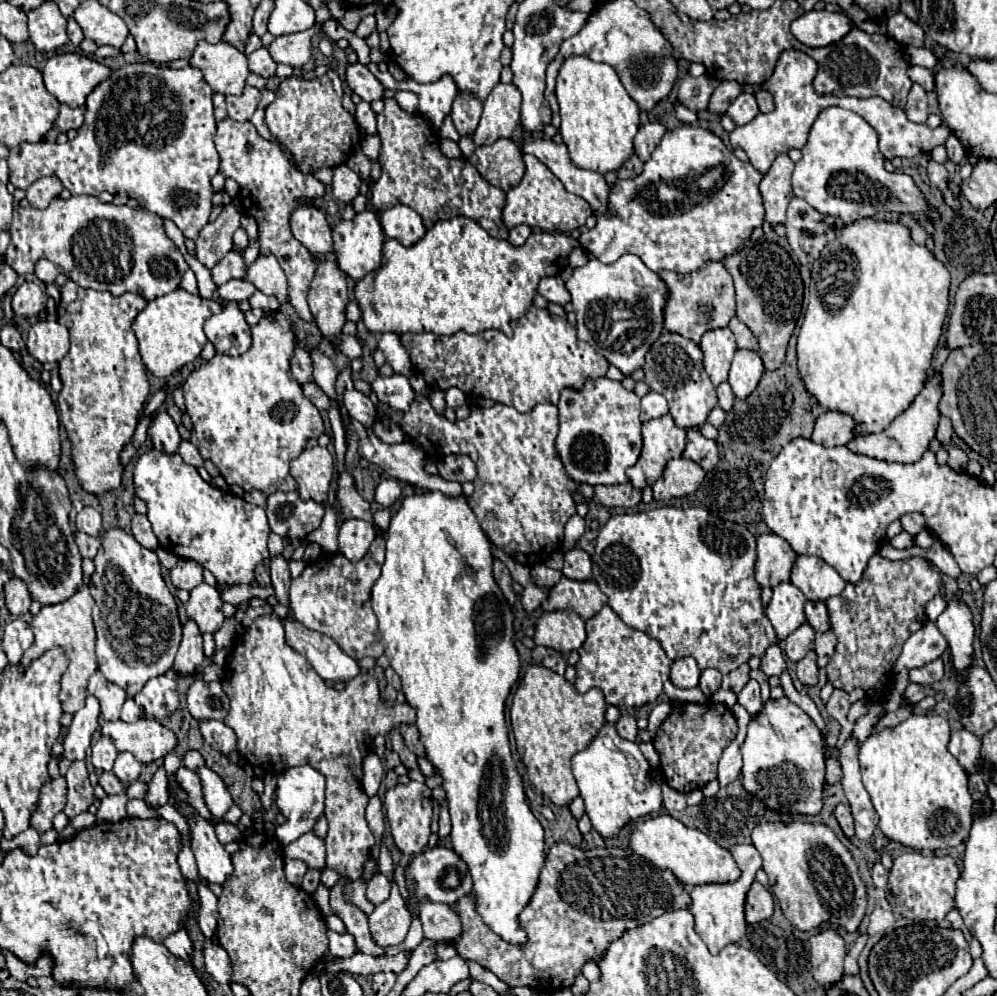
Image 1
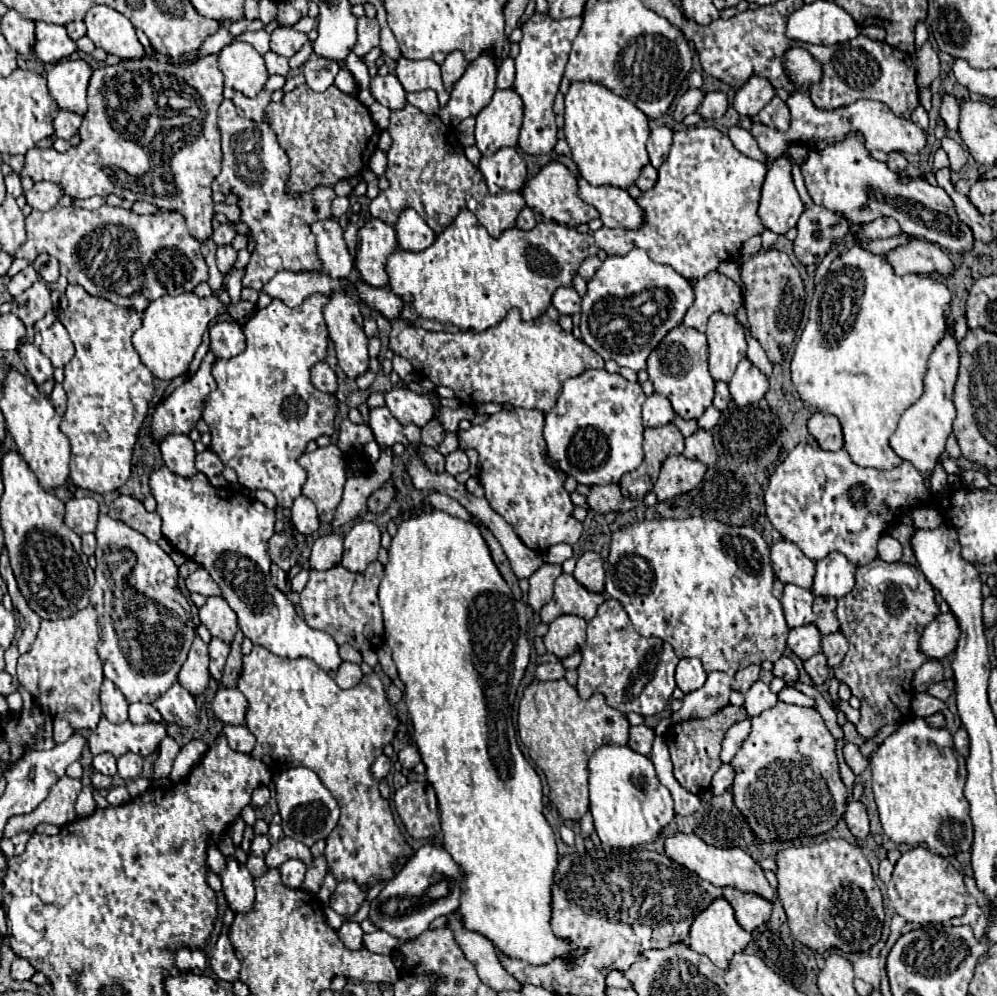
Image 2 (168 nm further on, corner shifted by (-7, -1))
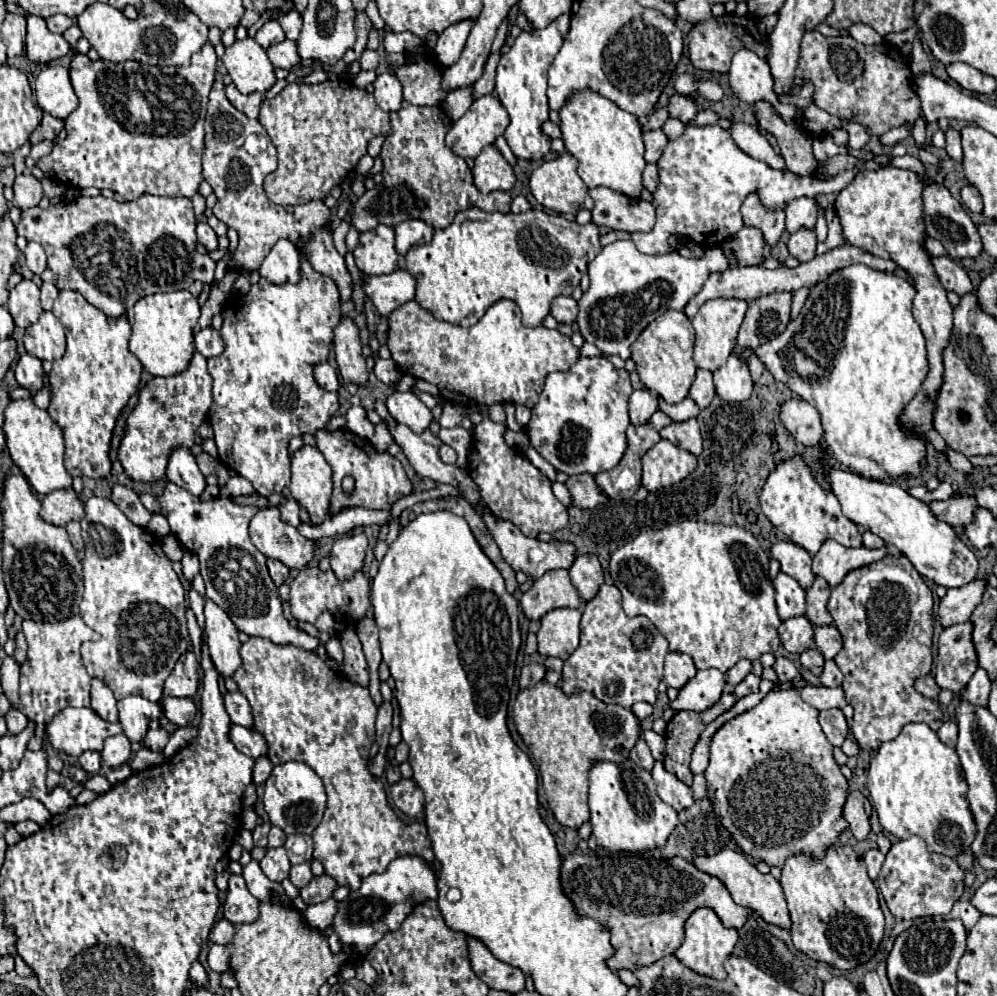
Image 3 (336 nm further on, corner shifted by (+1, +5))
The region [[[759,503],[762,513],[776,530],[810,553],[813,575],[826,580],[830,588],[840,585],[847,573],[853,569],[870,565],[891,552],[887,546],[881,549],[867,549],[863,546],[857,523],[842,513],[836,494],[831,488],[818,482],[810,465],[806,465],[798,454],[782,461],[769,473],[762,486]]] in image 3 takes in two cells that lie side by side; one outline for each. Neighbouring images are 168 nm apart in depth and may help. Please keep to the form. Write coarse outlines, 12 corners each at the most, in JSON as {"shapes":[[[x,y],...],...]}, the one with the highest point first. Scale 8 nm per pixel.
{"shapes":[[[800,455],[769,473],[762,513],[811,556],[863,546]],[[825,541],[812,556],[812,573],[830,588],[848,572],[890,552],[887,546],[844,547]]]}

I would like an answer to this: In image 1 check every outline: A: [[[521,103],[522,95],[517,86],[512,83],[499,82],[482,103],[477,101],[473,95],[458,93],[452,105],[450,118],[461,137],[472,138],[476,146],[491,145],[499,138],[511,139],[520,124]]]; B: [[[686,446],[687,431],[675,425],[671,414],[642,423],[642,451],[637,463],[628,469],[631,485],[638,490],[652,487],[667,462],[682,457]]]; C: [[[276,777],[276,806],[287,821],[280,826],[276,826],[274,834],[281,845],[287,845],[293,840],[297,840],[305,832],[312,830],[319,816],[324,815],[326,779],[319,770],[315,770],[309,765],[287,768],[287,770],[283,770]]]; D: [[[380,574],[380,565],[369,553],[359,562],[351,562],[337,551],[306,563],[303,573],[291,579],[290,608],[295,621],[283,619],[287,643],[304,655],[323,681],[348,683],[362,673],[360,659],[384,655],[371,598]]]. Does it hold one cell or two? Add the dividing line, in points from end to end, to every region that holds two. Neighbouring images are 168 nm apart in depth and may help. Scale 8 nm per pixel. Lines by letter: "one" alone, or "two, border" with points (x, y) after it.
A: two, border (482, 102), (480, 118), (472, 137)
B: one
C: one
D: two, border (295, 620), (297, 619), (311, 630), (328, 635), (357, 661)

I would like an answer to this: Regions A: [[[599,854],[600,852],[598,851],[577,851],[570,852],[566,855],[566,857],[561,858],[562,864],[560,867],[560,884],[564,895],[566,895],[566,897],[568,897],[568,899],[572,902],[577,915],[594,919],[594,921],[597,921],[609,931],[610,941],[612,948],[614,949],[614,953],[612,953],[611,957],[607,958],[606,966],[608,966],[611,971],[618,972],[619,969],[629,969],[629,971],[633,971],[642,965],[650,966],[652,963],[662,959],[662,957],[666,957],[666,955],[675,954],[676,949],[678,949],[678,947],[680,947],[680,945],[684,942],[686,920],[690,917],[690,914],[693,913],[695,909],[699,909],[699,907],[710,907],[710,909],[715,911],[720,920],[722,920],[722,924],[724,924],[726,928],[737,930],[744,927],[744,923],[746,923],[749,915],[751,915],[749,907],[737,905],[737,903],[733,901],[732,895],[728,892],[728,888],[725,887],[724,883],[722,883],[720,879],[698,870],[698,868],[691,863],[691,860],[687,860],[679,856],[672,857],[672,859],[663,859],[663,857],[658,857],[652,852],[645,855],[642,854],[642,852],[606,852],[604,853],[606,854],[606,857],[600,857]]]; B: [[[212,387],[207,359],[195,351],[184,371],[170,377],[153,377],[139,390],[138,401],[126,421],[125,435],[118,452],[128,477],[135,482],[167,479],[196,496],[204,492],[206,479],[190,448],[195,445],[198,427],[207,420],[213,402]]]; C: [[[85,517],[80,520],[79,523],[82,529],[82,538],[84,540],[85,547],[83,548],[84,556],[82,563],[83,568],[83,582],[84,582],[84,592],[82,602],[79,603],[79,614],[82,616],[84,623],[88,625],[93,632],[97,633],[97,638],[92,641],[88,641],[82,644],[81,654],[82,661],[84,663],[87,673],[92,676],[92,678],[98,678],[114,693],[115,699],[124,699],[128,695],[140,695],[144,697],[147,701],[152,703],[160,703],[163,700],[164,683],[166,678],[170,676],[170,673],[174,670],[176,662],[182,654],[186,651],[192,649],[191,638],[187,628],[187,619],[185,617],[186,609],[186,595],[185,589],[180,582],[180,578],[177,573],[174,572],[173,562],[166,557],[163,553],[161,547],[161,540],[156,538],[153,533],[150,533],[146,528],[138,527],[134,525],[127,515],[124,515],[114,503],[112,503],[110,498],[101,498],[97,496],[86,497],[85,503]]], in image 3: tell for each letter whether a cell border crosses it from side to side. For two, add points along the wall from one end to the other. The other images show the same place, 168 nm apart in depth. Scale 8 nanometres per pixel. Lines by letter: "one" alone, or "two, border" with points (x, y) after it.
A: one
B: two, border (189, 449), (183, 446), (176, 446), (170, 451), (165, 467), (165, 478)
C: one

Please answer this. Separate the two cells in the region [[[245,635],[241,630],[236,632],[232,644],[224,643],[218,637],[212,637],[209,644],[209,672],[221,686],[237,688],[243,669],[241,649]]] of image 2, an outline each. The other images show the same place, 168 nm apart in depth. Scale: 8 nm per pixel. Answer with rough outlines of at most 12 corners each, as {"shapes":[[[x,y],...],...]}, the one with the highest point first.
{"shapes":[[[236,632],[228,654],[221,686],[237,688],[243,669],[241,649],[245,635]],[[218,637],[209,644],[209,672],[221,682],[231,644]]]}

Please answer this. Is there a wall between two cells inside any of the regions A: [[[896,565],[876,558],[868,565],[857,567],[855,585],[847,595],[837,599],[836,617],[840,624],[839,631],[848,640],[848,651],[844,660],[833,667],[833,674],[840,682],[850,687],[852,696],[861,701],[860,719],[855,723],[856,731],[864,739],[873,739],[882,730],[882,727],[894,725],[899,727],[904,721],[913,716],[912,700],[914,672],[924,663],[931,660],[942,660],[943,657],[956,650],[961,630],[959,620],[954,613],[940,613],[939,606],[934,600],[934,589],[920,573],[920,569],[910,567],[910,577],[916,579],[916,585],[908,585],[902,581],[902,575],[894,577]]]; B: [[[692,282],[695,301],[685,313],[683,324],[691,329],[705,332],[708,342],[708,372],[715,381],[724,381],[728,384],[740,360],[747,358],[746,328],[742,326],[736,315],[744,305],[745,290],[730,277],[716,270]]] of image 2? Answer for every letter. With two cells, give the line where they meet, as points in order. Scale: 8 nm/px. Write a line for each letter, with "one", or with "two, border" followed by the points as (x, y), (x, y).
A: two, border (940, 613), (923, 629), (919, 638), (919, 648), (931, 659)
B: two, border (735, 314), (715, 312), (707, 320), (705, 332)

